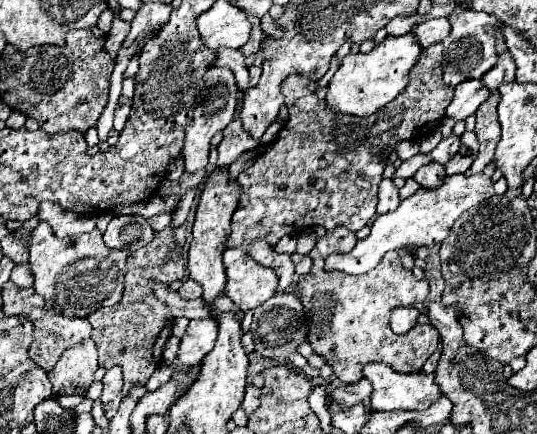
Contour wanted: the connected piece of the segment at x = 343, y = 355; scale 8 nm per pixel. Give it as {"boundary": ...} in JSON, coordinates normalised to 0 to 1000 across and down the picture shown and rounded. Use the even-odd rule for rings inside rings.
{"boundary":[[[641,521],[607,530],[577,581],[581,622],[555,641],[562,705],[577,737],[574,788],[585,797],[588,816],[611,829],[622,848],[622,866],[641,885],[667,880],[674,871],[678,839],[689,834],[719,834],[737,857],[778,857],[797,820],[808,816],[819,770],[804,751],[771,751],[764,765],[741,774],[726,760],[726,724],[741,705],[771,705],[782,691],[793,691],[801,673],[797,650],[775,645],[771,631],[745,608],[737,576],[719,581],[711,604],[674,636],[603,622],[603,604],[615,585],[652,581],[659,558],[659,535]]]}

